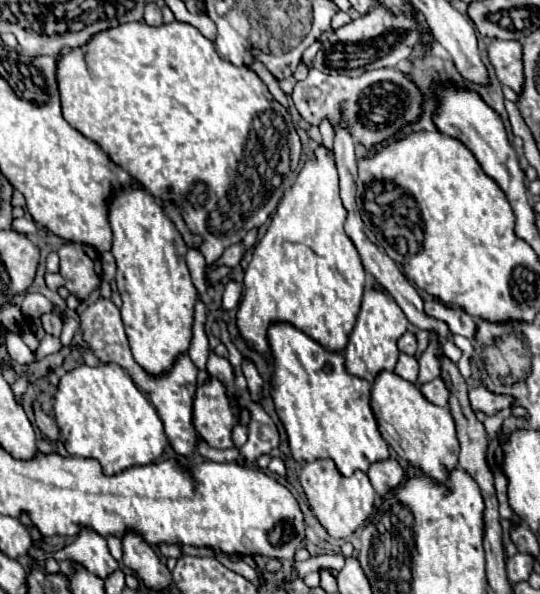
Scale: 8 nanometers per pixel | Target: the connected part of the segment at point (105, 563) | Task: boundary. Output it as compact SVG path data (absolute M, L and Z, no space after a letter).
M82 526L80 532L74 536L74 542L54 556L56 560L78 560L100 578L106 578L112 570L118 568L118 562L108 552L106 540L90 526Z

